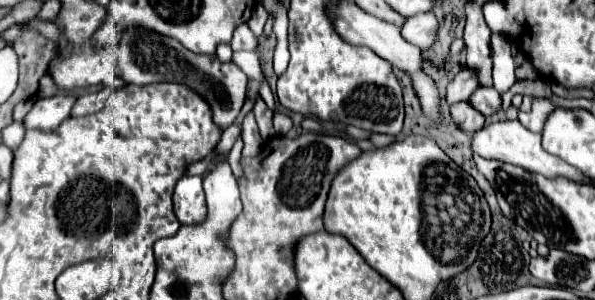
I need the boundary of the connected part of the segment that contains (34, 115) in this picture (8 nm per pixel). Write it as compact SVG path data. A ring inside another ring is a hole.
M43 97L37 99L33 109L27 113L23 125L25 129L39 129L39 131L53 131L61 125L65 117L69 117L75 99L71 97Z

